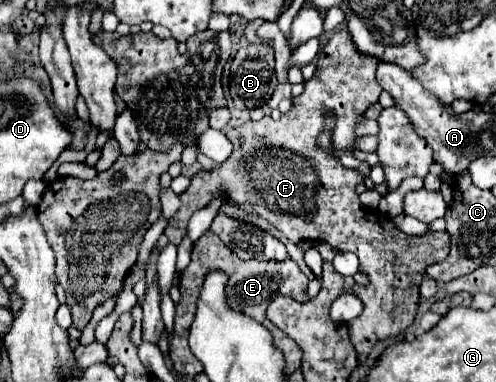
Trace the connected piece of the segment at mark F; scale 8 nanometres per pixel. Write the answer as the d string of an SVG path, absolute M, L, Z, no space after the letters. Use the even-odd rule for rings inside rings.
M342 26L342 30L338 30L320 50L316 66L314 76L304 84L304 92L292 100L290 112L282 114L278 122L264 116L258 122L246 122L240 128L224 130L234 144L232 156L220 170L198 172L192 178L190 188L182 194L178 216L172 216L164 234L178 246L186 234L190 216L208 206L212 196L224 188L230 200L238 202L244 210L266 218L292 242L320 240L342 252L354 252L360 258L360 270L370 276L370 286L354 286L352 290L352 294L362 300L364 310L350 322L350 340L358 358L366 360L376 340L396 336L412 324L420 300L418 286L426 276L426 268L448 256L450 236L448 232L408 236L400 232L388 216L364 210L356 196L356 186L364 178L358 170L342 166L338 158L338 152L354 148L358 140L356 126L364 120L366 108L378 102L382 92L374 78L378 60L360 54L352 44L346 26ZM326 112L336 120L336 126L330 132L332 152L316 146L318 136L324 132ZM260 138L266 138L266 144L260 144Z

